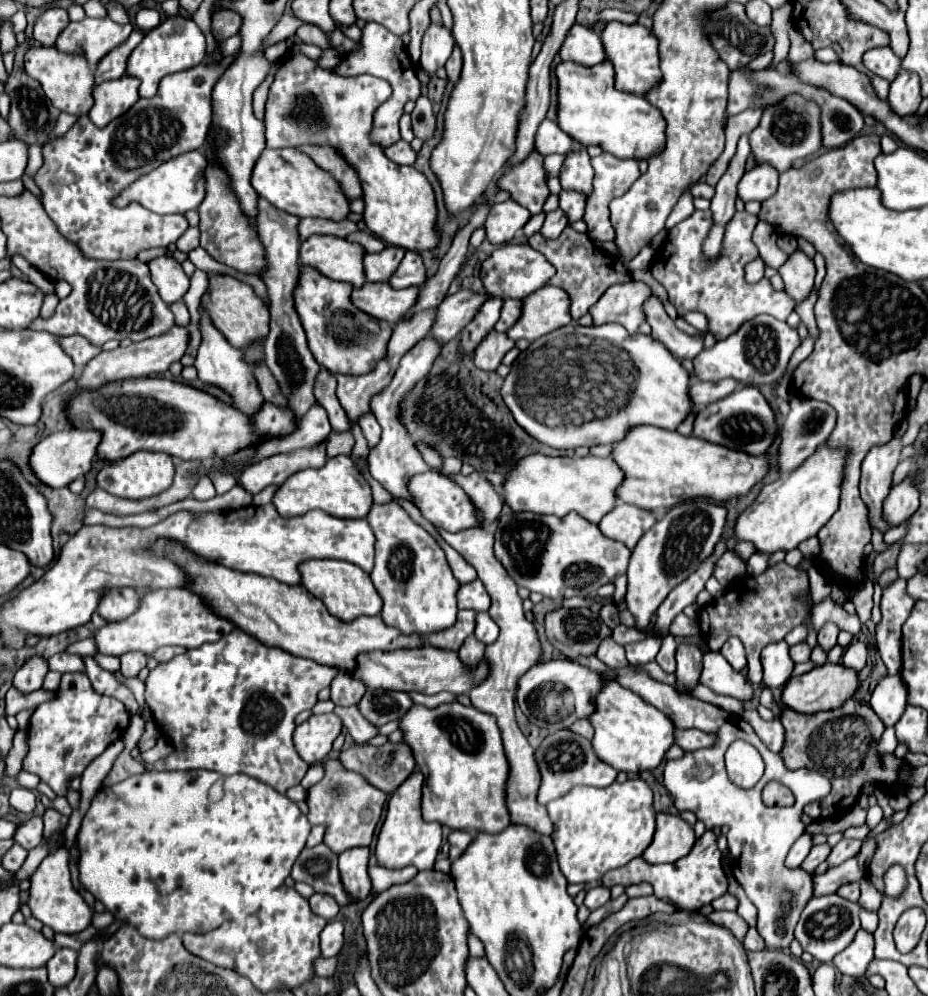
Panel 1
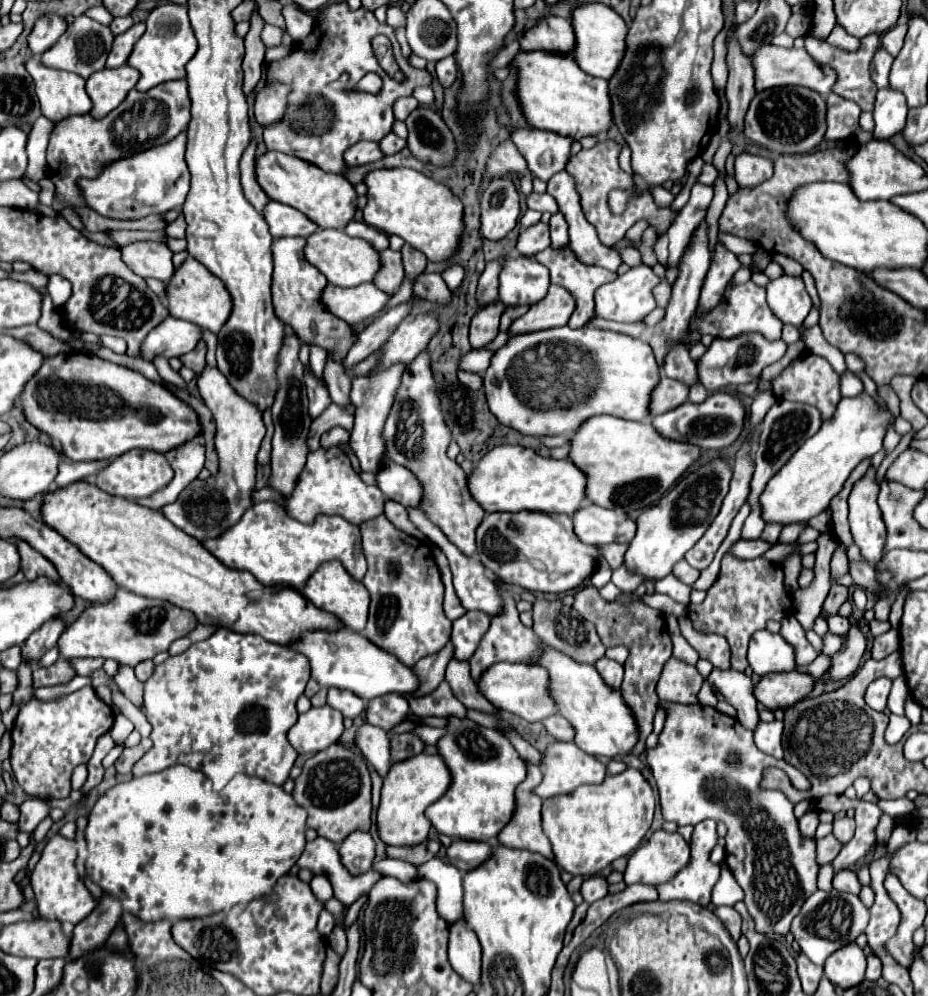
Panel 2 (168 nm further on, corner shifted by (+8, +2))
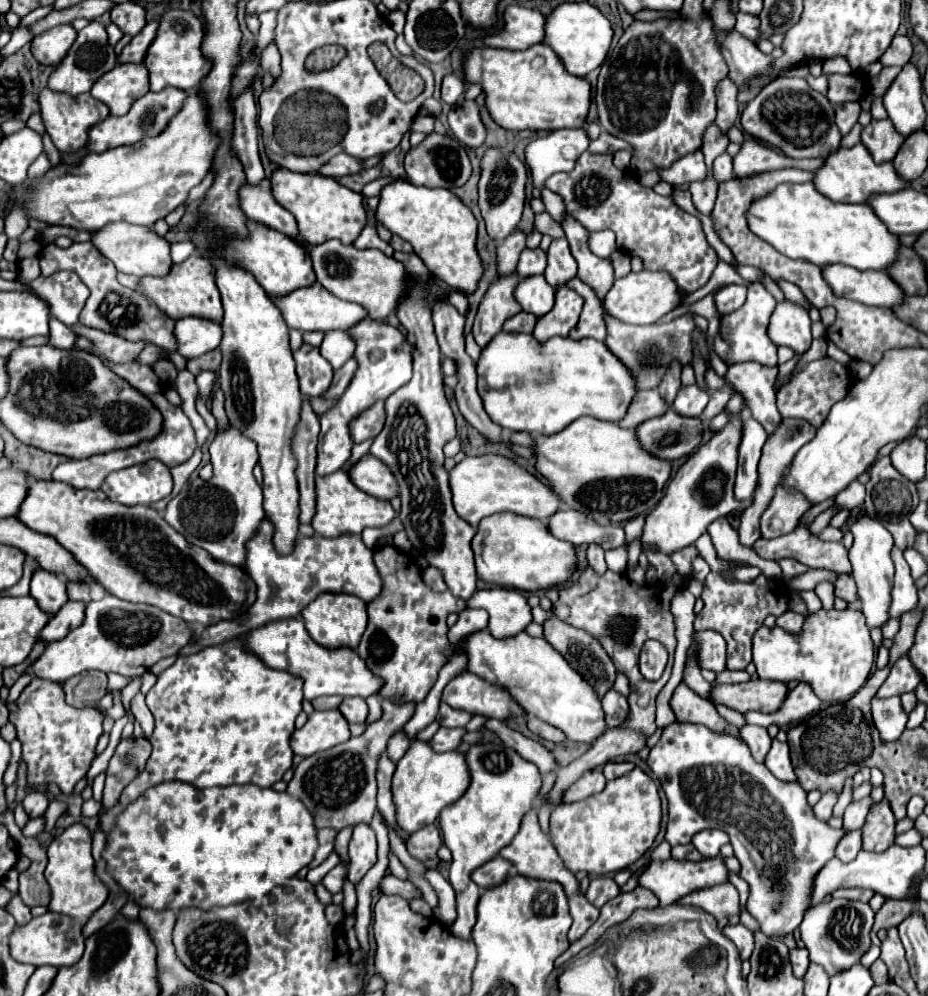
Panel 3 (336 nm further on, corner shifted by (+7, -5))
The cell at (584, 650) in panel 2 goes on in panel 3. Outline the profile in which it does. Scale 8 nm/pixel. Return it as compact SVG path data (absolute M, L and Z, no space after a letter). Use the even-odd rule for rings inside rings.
M552 616L544 624L544 638L548 638L548 642L568 660L568 664L580 676L584 676L584 680L590 682L590 686L596 690L598 698L602 698L614 686L614 680L616 680L618 670L612 664L610 656L604 652L604 648L600 648L600 644L596 644L596 640L592 640L592 636L588 636L586 632L580 632L578 628L572 628L572 626L564 624L562 620L556 620L556 616Z

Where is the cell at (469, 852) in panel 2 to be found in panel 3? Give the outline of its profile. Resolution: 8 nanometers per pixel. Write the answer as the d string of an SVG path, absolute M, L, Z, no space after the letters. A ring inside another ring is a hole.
M496 856L496 860L490 860L488 864L480 866L476 872L472 872L472 880L482 890L488 890L488 888L500 886L508 878L510 870L512 870L512 864L500 856Z

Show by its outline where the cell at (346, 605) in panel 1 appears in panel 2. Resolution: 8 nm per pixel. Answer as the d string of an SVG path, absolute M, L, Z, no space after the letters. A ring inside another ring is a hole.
M327 561L323 563L305 583L303 587L303 597L307 597L315 607L329 611L333 615L337 615L341 619L341 623L353 631L363 631L365 623L367 623L367 613L369 613L369 591L365 589L365 585L357 579L353 579L347 569L339 563L339 561Z

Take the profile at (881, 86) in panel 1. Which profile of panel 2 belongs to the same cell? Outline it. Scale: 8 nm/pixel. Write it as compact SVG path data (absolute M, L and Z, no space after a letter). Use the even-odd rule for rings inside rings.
M871 33L871 35L863 37L857 51L837 49L837 47L833 47L831 43L827 43L825 39L817 39L817 37L813 37L813 35L805 35L805 49L811 53L811 57L815 57L817 63L831 65L831 67L837 71L837 85L835 85L833 93L837 93L837 95L841 95L841 97L845 97L845 99L855 101L855 103L861 107L861 111L871 111L873 105L875 105L877 85L871 81L869 63L871 63L871 57L873 57L877 45L879 45L879 33Z

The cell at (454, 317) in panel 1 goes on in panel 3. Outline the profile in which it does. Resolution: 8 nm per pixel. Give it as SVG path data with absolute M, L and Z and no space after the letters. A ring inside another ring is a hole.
M360 320L348 330L350 338L356 342L354 358L358 368L352 376L350 386L342 394L340 400L320 416L320 436L318 436L318 462L316 474L326 476L338 472L346 466L352 450L352 436L350 436L350 422L358 418L364 410L368 410L376 400L386 400L392 392L396 392L402 384L406 384L412 376L412 356L406 344L406 336L388 324L376 324L376 320Z

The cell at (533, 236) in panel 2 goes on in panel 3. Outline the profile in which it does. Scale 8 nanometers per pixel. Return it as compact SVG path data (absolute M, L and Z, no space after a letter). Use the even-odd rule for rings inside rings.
M536 248L536 250L524 250L520 254L520 262L518 262L518 274L520 278L528 278L528 276L536 276L536 274L542 274L546 268L546 254Z

